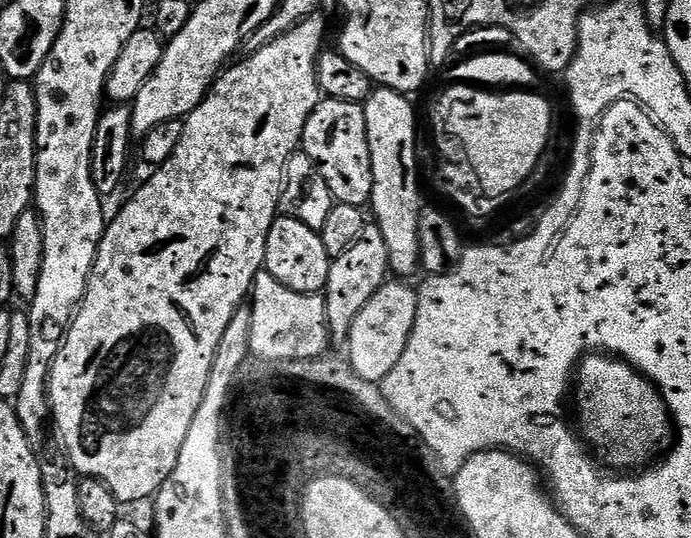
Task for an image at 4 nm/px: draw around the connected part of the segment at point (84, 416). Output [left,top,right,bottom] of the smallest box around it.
[48,14,325,505]

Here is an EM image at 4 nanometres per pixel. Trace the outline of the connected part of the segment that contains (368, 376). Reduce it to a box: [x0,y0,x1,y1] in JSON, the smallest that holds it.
[346,282,418,384]

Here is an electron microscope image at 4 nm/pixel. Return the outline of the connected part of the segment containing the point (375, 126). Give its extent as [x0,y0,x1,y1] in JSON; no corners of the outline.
[362,87,420,278]

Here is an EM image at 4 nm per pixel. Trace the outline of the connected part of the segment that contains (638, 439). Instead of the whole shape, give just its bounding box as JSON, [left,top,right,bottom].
[574,354,674,469]

